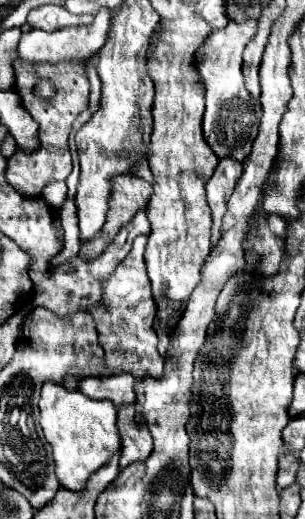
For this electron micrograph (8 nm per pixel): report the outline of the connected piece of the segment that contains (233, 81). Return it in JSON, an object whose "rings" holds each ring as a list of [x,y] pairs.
{"rings":[[[247,20],[243,24],[229,22],[223,30],[213,32],[195,54],[195,70],[201,76],[205,88],[203,138],[219,158],[235,156],[239,162],[243,162],[251,152],[251,144],[257,136],[261,108],[259,102],[249,96],[241,76],[241,54],[245,44],[255,36],[255,30],[255,20]]]}

